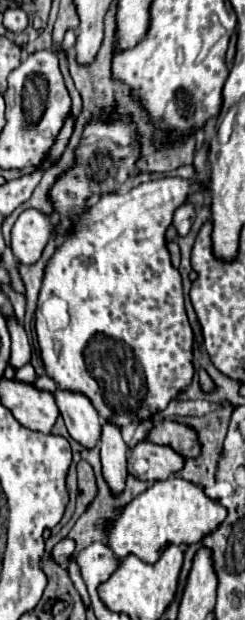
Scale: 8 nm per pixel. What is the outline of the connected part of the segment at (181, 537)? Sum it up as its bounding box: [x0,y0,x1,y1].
[107,476,227,564]

